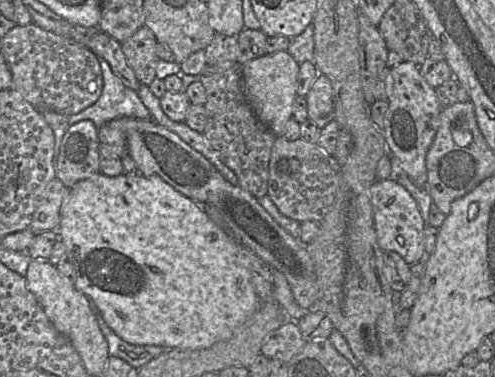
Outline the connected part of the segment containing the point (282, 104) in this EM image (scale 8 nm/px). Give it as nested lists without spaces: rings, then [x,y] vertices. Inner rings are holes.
[[[286,50],[255,58],[241,67],[243,92],[249,106],[257,119],[276,136],[283,136],[286,124],[292,117],[299,66]]]

